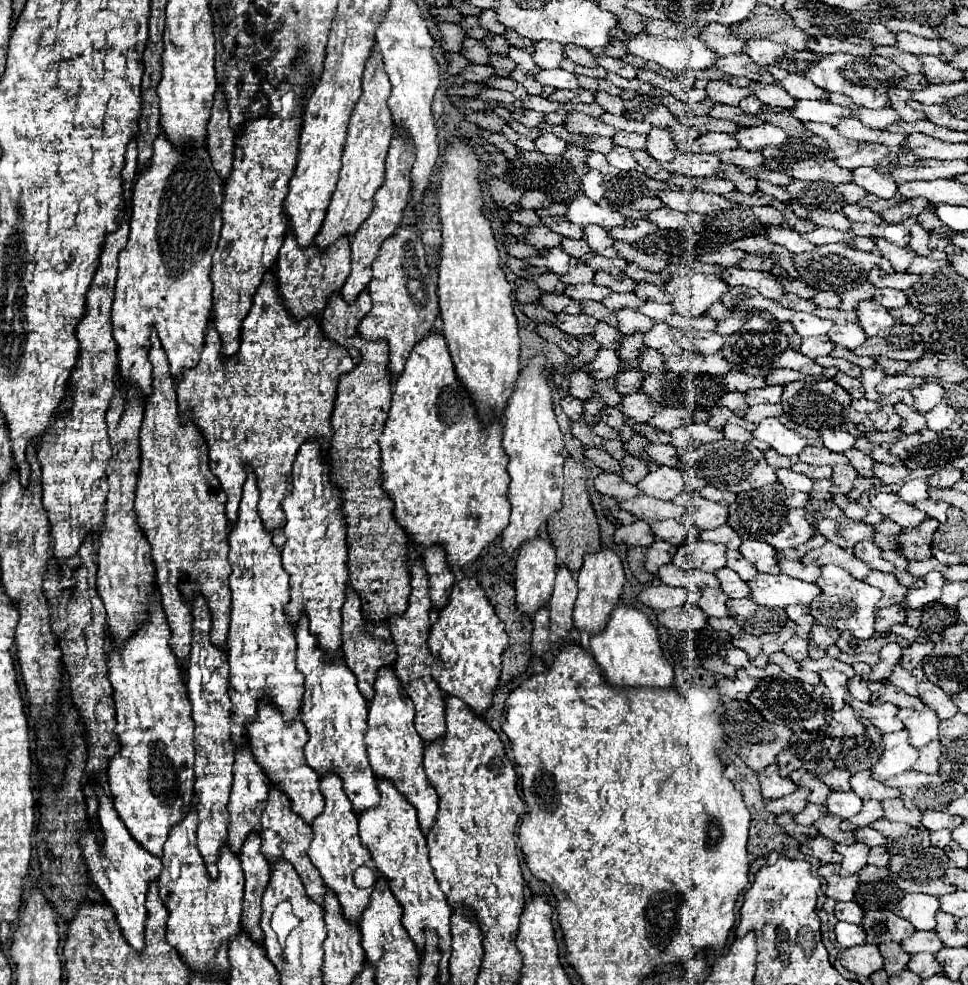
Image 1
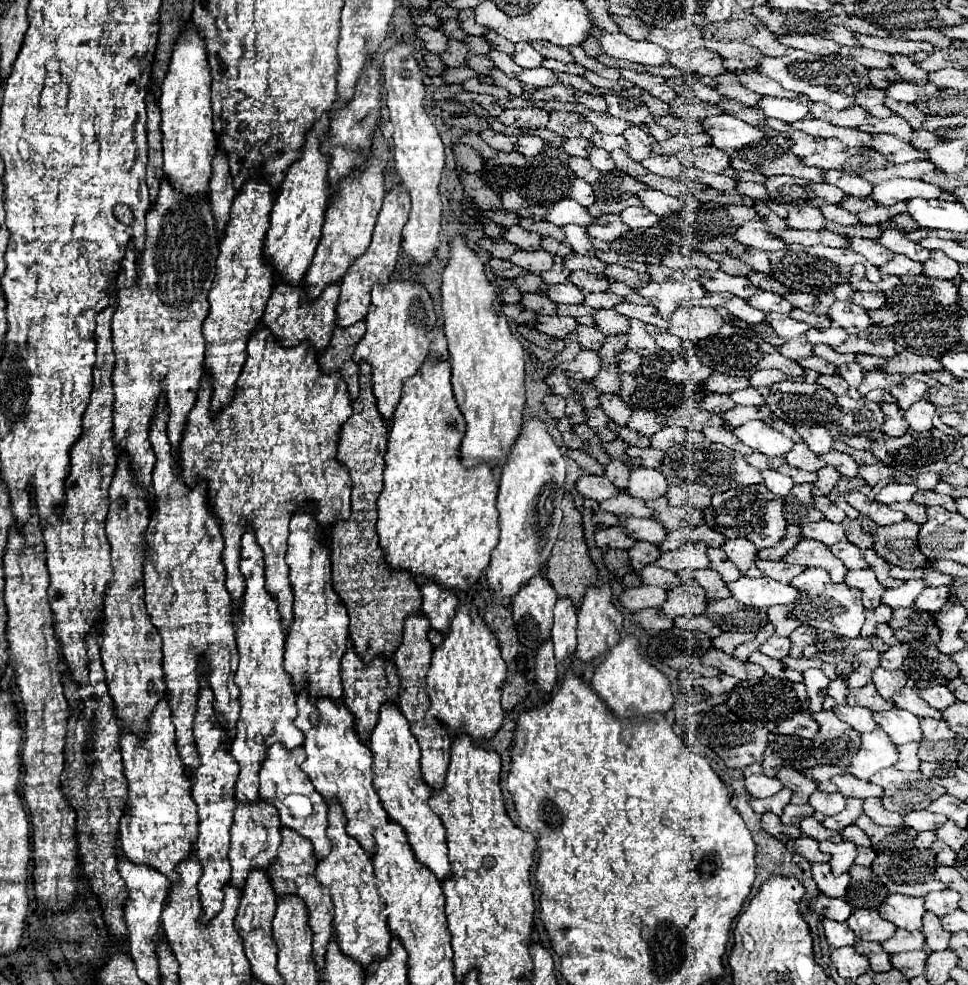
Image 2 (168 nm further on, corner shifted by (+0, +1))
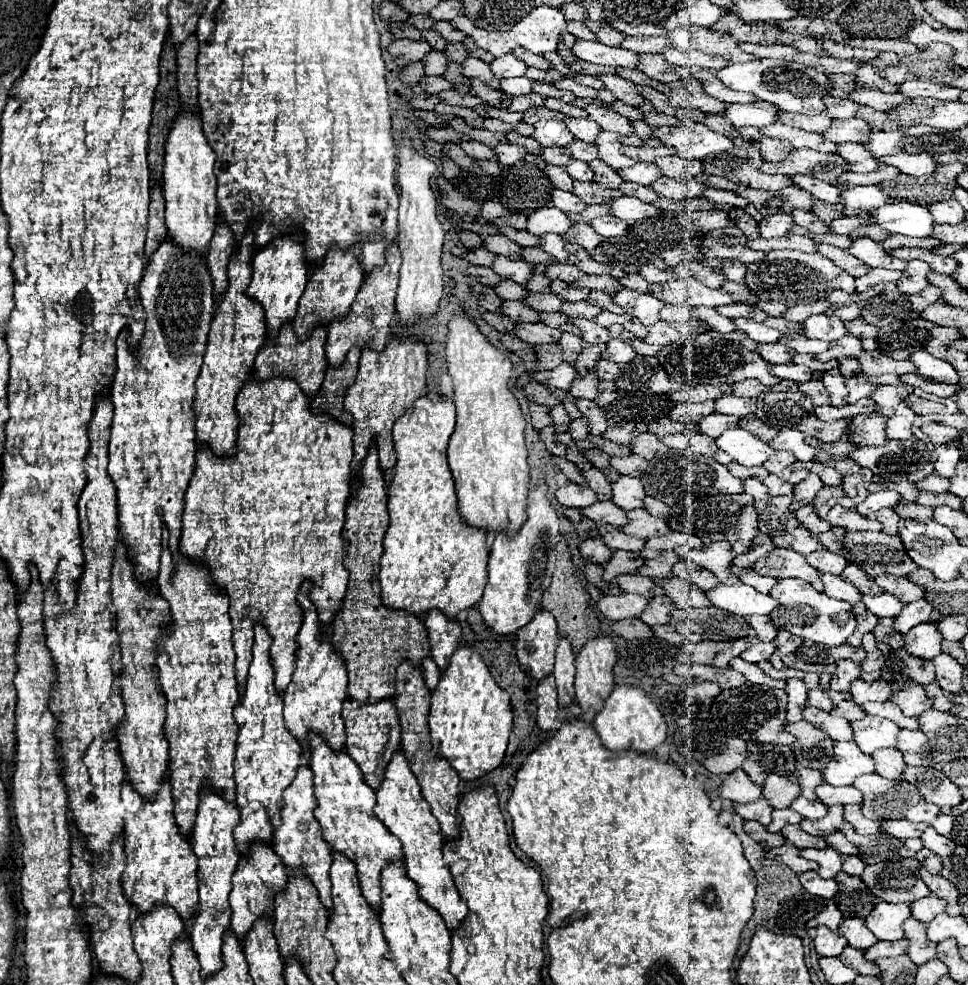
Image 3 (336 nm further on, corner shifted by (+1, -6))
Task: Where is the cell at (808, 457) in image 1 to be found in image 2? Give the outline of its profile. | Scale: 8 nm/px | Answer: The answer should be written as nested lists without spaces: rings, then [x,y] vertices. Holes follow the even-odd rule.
[[[796,443],[796,445],[792,447],[792,451],[788,451],[788,453],[784,455],[784,461],[786,461],[788,465],[792,465],[792,467],[802,469],[802,471],[818,471],[818,469],[822,469],[822,467],[826,465],[822,459],[818,459],[816,453],[812,453],[812,451],[808,449],[806,443]]]

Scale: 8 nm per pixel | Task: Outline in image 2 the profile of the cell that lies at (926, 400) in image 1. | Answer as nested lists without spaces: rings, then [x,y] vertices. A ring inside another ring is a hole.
[[[904,379],[902,383],[894,385],[890,389],[890,393],[896,397],[896,405],[900,405],[900,409],[908,409],[914,401],[926,397],[928,385],[916,379]]]

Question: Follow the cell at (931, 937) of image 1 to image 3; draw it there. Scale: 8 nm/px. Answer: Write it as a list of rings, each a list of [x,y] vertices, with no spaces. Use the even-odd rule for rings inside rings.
[[[897,940],[897,942],[877,942],[873,944],[873,948],[865,950],[865,958],[867,960],[877,960],[877,958],[889,958],[889,956],[901,956],[905,954],[909,948],[909,940]]]

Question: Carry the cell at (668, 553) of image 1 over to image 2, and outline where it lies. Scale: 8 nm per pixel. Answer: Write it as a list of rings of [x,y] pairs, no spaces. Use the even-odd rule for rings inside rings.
[[[634,543],[628,549],[628,555],[630,555],[632,569],[640,571],[642,567],[646,567],[658,559],[660,549],[658,549],[658,545],[652,545],[652,543]]]

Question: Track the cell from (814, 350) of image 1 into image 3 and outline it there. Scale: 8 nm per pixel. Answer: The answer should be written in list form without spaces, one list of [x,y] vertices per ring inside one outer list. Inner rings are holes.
[[[777,342],[777,344],[763,344],[757,350],[765,360],[769,360],[769,364],[789,364],[795,356],[795,352],[791,348],[787,348],[785,344]]]

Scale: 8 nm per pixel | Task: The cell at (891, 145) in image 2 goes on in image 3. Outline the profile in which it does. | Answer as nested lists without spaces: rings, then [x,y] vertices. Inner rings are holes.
[[[839,144],[837,154],[845,158],[853,172],[873,172],[881,166],[881,160],[875,158],[863,144]]]

